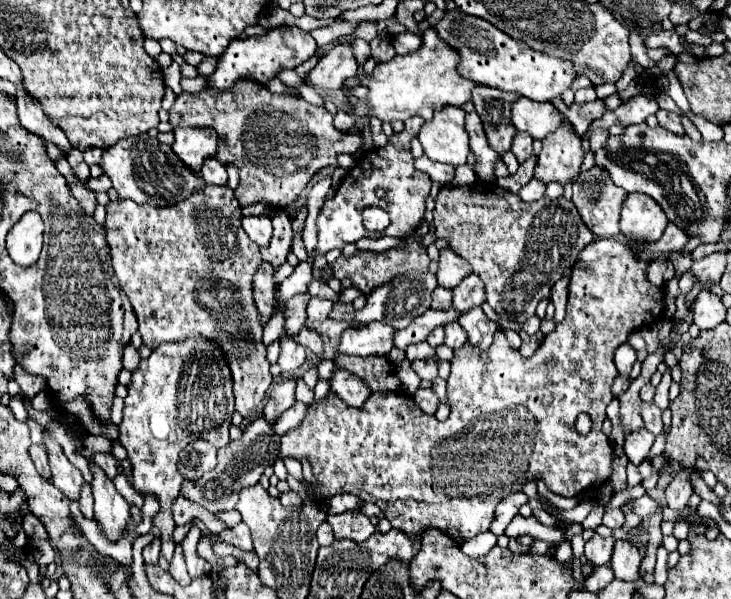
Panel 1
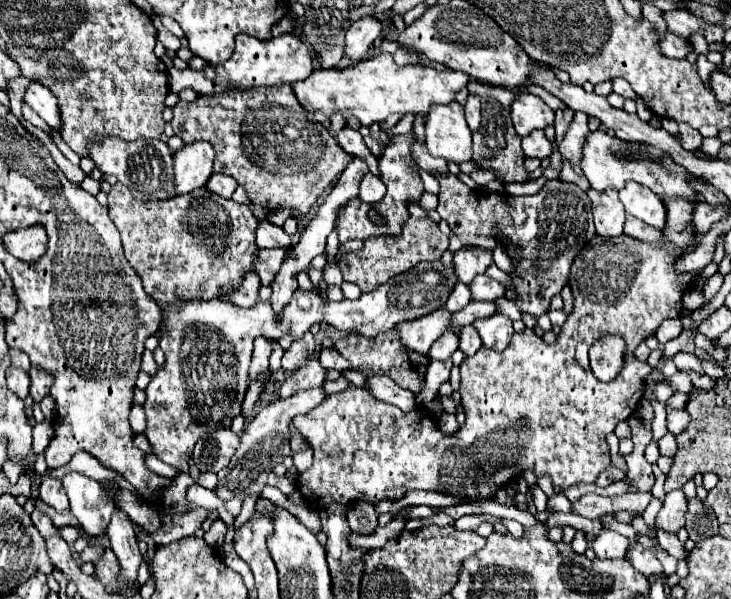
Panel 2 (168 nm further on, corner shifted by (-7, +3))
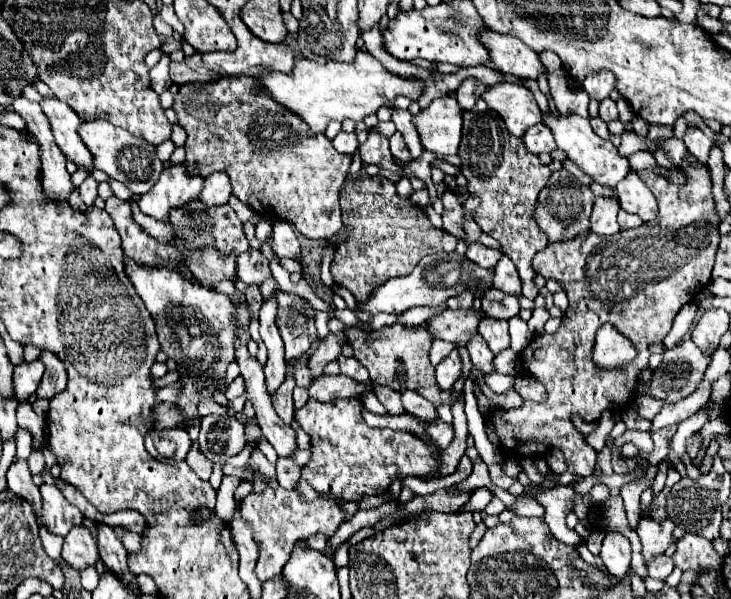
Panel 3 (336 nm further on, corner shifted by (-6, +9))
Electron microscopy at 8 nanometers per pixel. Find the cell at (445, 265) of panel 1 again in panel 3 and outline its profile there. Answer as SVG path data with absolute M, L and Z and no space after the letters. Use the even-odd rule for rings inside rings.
M471 243L467 245L467 251L465 251L467 259L471 259L473 263L477 263L479 267L495 267L497 261L501 259L501 251L497 249L489 249L481 243Z

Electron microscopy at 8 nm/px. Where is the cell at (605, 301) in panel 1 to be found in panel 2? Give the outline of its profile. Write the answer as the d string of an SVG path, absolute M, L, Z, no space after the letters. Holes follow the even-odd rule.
M666 197L666 199L664 199L664 205L666 205L666 221L668 221L668 223L666 223L666 227L662 229L662 233L666 233L666 235L664 235L664 241L666 241L666 243L676 245L676 251L674 251L674 253L668 251L666 245L664 245L662 249L660 249L660 247L652 247L652 245L640 243L640 241L636 241L636 239L632 239L632 237L628 237L628 235L610 237L610 239L598 237L598 235L596 235L594 239L590 239L590 241L584 245L584 249L578 253L578 257L576 257L574 263L572 263L572 269L570 269L570 275L568 275L568 287L572 289L572 295L574 295L574 309L572 309L572 313L568 315L566 323L562 325L562 331L560 331L560 335L556 337L556 343L548 345L540 335L534 333L534 329L524 329L522 333L514 333L514 337L512 337L510 345L506 347L506 351L498 353L498 351L492 351L492 349L482 347L474 357L468 357L468 359L460 365L460 375L462 375L460 395L462 395L462 405L466 405L466 425L462 425L460 431L458 431L456 435L446 437L442 431L438 431L436 421L434 421L428 413L422 413L422 419L420 419L420 411L414 411L414 413L404 415L398 407L386 405L386 403L374 399L374 397L368 393L368 389L358 389L358 387L348 387L348 389L342 391L342 393L328 395L326 401L322 401L322 405L318 405L316 409L312 409L310 413L294 417L292 425L294 425L294 427L300 431L300 435L304 435L304 437L312 443L312 447L314 447L314 463L312 463L312 467L296 479L296 485L300 485L298 489L302 491L306 503L308 503L310 507L314 507L314 509L322 509L322 507L328 505L328 503L342 503L342 505L348 505L348 503L352 503L352 501L368 501L368 503L378 503L378 501L384 500L395 501L401 499L408 489L438 491L438 493L454 495L454 497L460 497L460 499L468 499L468 497L474 497L474 495L478 495L478 497L492 497L492 495L498 491L498 487L508 485L508 481L514 477L514 471L516 471L516 477L518 477L522 471L528 471L528 469L532 469L532 471L536 473L536 477L548 473L548 475L552 477L552 481L554 481L556 493L562 493L564 489L568 489L568 487L574 485L574 483L594 483L596 477L610 465L610 453L608 453L606 435L614 431L614 427L618 425L618 421L626 421L626 419L638 409L638 403L640 403L640 399L642 399L642 395L644 395L644 379L646 379L646 375L650 373L650 365L638 363L638 361L634 361L632 355L628 355L626 365L624 365L624 369L620 371L620 375L618 375L612 383L602 383L602 381L598 381L598 379L594 377L594 373L592 373L592 369L590 369L590 365L588 365L588 349L590 349L590 345L592 345L594 341L598 341L600 337L604 337L604 335L620 333L620 335L626 339L628 353L632 353L632 349L636 349L644 339L648 339L648 337L652 337L652 335L656 333L656 329L660 327L660 323L662 323L664 319L680 317L680 313L682 313L682 295L686 293L686 289L690 289L690 287L694 285L696 277L702 273L702 271L678 273L676 267L674 267L676 261L680 259L682 251L684 251L684 249L690 245L690 241L694 241L694 237L696 237L696 233L694 233L694 223L692 223L692 215L694 215L696 203L692 203L690 199L670 199L670 197Z

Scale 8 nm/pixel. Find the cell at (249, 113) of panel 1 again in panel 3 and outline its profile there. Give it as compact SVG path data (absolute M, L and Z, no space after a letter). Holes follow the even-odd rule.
M229 77L217 79L213 83L189 83L189 87L181 87L175 95L173 111L177 113L179 125L187 131L187 167L193 175L207 177L215 171L225 171L233 185L233 195L237 195L245 205L257 211L265 219L283 219L297 227L301 235L307 239L329 239L333 233L341 229L341 207L339 207L339 191L347 177L349 165L353 161L351 155L341 155L335 151L331 139L325 133L309 131L307 123L293 115L293 111L285 111L275 99L269 99L261 87L257 87L257 79L249 77Z

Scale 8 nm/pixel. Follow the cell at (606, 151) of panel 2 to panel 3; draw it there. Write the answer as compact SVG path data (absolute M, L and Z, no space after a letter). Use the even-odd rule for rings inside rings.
M553 115L545 117L543 123L553 131L555 135L555 143L561 151L567 153L567 157L583 171L587 173L589 177L593 177L593 181L597 181L599 185L603 187L615 187L619 179L623 179L629 171L631 171L631 165L629 165L629 159L623 157L617 147L607 141L607 139L601 139L589 125L589 119L583 119L579 115L569 115L569 117L559 117L555 119Z

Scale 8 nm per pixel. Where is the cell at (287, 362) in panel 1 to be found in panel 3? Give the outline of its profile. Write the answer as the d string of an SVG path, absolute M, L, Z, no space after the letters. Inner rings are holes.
M281 289L277 293L277 299L277 325L285 341L285 359L299 359L309 351L311 343L317 339L313 309L299 295L285 293Z

